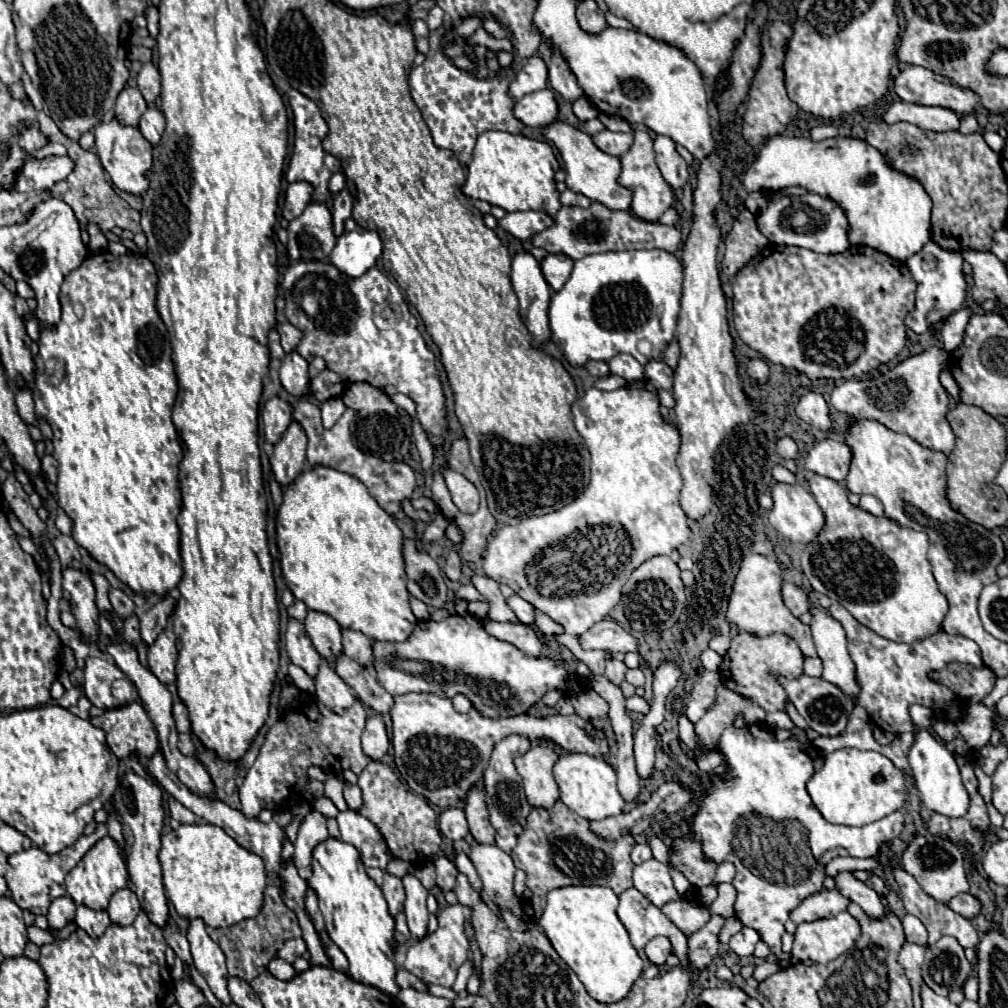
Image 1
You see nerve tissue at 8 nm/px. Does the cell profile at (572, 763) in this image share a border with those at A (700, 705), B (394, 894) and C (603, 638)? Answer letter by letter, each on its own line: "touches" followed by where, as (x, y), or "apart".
A: apart
B: apart
C: apart

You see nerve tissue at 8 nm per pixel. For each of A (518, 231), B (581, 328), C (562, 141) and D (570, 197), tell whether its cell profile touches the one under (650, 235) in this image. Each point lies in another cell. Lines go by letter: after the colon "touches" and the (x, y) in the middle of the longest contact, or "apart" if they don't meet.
A: touches (543, 229)
B: touches (626, 250)
C: touches (608, 208)
D: touches (578, 206)

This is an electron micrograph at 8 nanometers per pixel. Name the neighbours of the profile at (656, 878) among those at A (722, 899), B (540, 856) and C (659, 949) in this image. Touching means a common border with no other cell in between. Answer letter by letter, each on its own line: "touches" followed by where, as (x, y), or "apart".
A: apart
B: touches (631, 877)
C: apart

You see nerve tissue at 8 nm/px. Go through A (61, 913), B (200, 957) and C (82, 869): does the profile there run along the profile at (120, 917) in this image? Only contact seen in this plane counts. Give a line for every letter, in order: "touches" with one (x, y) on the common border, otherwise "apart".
A: apart
B: apart
C: touches (114, 893)

